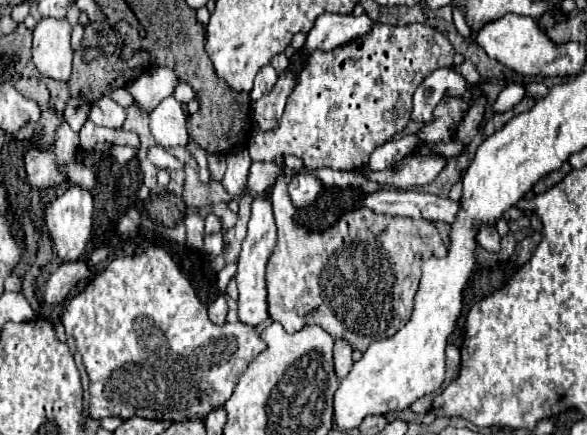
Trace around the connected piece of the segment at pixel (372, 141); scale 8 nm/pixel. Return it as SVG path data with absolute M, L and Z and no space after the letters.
M375 24L373 30L347 44L329 52L313 52L307 60L307 68L299 74L297 86L287 98L287 106L279 126L271 132L259 132L249 140L247 148L253 160L271 162L283 154L293 154L303 160L307 168L329 166L333 170L353 170L365 166L375 148L383 146L395 134L411 122L413 94L417 86L437 68L453 66L455 50L451 42L435 28L425 24L389 26Z

